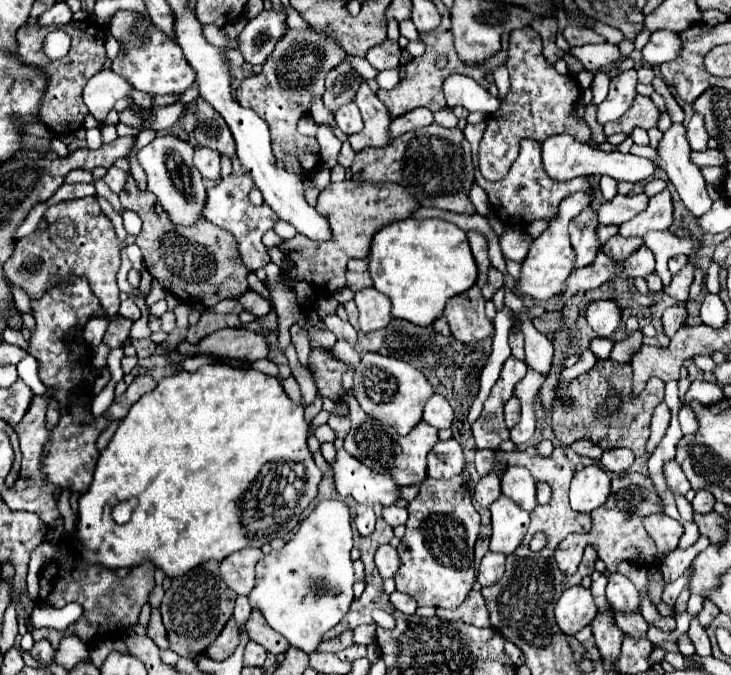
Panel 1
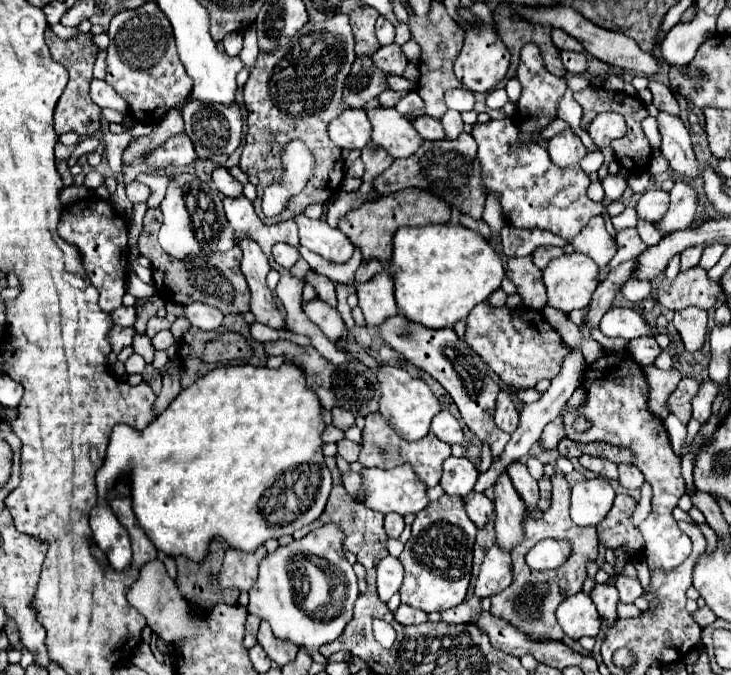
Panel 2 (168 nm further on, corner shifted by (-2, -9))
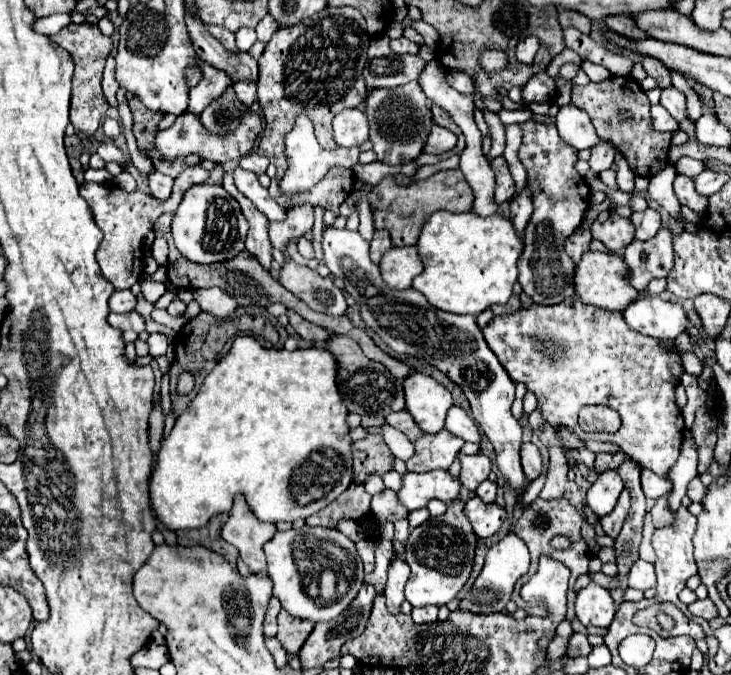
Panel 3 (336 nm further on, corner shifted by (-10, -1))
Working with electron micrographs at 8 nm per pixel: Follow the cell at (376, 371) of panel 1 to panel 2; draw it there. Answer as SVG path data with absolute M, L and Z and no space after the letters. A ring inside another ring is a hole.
M392 366L378 368L378 382L380 382L380 390L382 390L378 412L392 424L396 434L400 434L404 440L424 438L430 432L432 418L440 412L438 398L428 388L428 384L420 378L412 378L406 370L392 368Z

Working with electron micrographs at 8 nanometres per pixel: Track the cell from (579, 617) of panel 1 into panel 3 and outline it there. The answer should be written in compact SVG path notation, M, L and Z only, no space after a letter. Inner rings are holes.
M588 584L578 590L574 602L576 618L584 626L610 626L614 618L614 600L610 592L598 584Z

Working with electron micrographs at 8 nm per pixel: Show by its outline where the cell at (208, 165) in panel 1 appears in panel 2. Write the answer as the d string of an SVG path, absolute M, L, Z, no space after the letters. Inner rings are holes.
M216 168L214 170L214 174L212 174L212 180L214 180L214 184L216 184L216 188L224 194L224 196L230 196L230 198L234 198L234 196L242 196L242 184L226 170L226 168Z

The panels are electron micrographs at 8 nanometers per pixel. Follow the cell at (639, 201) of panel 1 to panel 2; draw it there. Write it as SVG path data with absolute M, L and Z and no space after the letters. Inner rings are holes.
M648 190L646 194L642 194L636 212L640 218L650 220L650 222L658 222L662 220L662 214L666 214L670 206L670 194L664 190Z

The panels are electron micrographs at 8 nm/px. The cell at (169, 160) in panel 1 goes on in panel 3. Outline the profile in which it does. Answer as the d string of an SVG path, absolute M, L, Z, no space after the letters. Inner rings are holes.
M194 184L184 192L172 222L172 236L176 248L196 264L212 264L234 258L244 250L248 222L238 202L216 184Z

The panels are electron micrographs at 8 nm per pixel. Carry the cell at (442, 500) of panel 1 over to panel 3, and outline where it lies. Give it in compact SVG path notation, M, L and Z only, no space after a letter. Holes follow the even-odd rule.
M458 498L448 504L448 510L442 516L428 518L410 532L404 550L404 560L412 568L410 580L406 584L406 600L412 606L442 606L454 600L472 574L474 550L476 534L468 516L464 514L464 500Z

